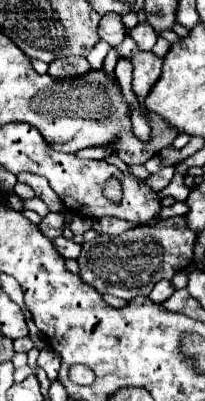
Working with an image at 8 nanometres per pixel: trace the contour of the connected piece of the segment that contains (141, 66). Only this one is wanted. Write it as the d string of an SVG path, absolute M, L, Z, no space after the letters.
M129 36L115 50L119 52L119 58L127 58L133 64L133 92L139 96L139 100L143 100L149 94L149 88L157 82L163 60L153 52L139 50Z

